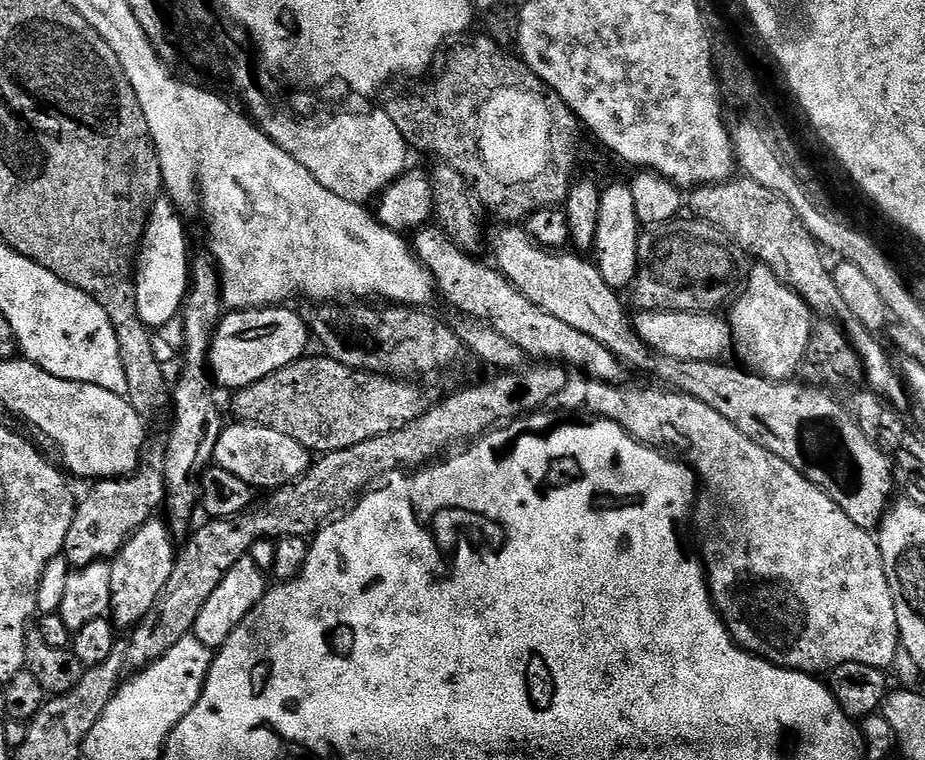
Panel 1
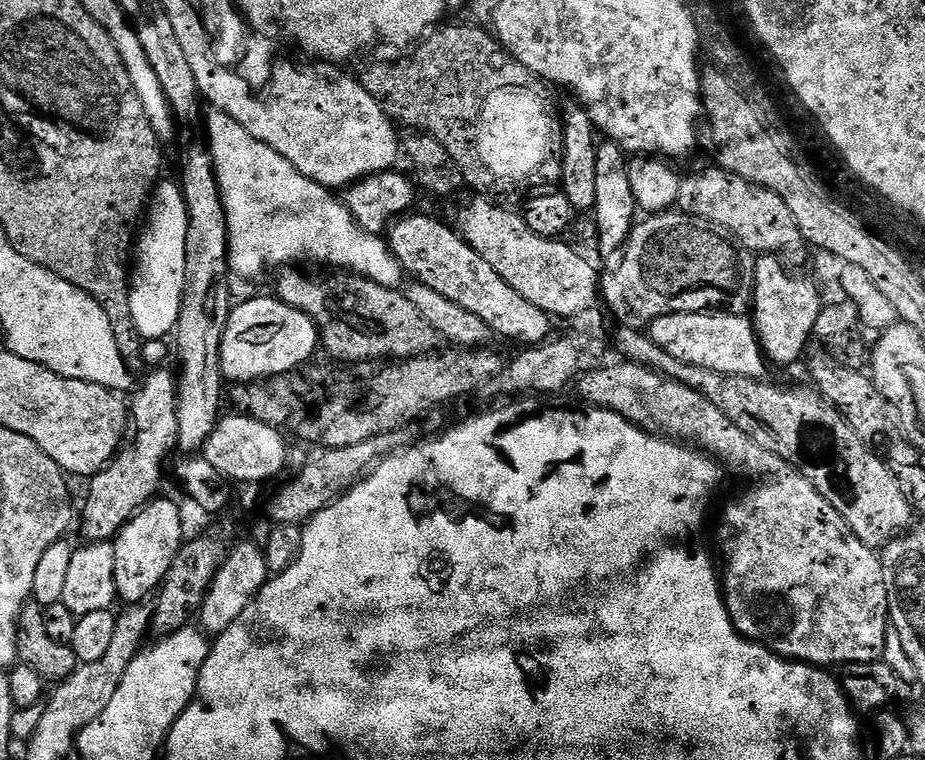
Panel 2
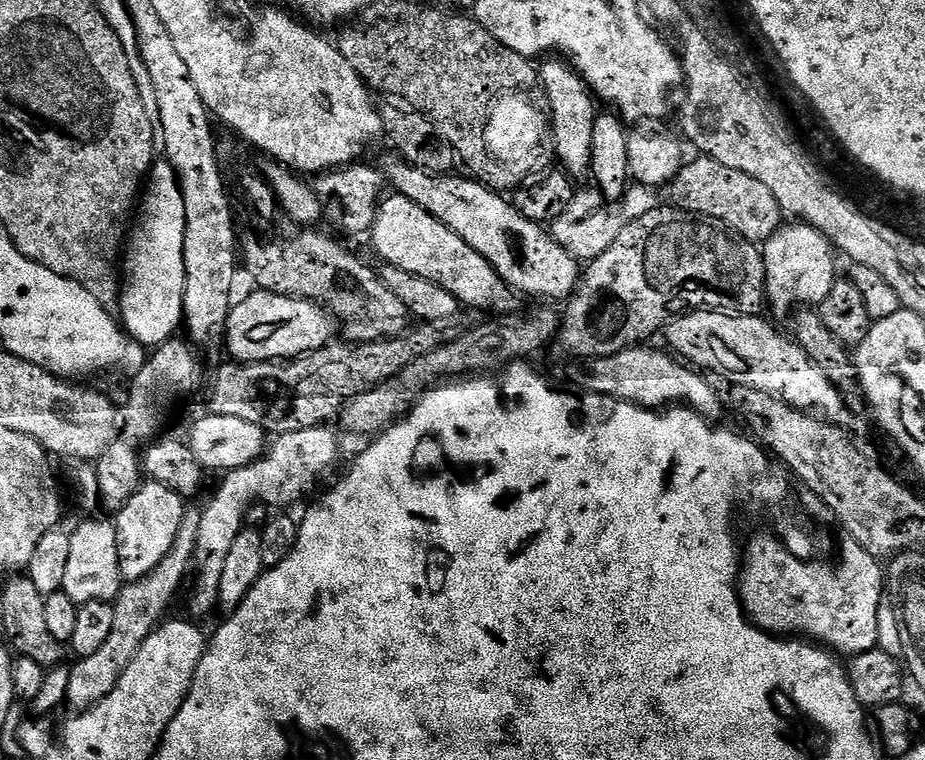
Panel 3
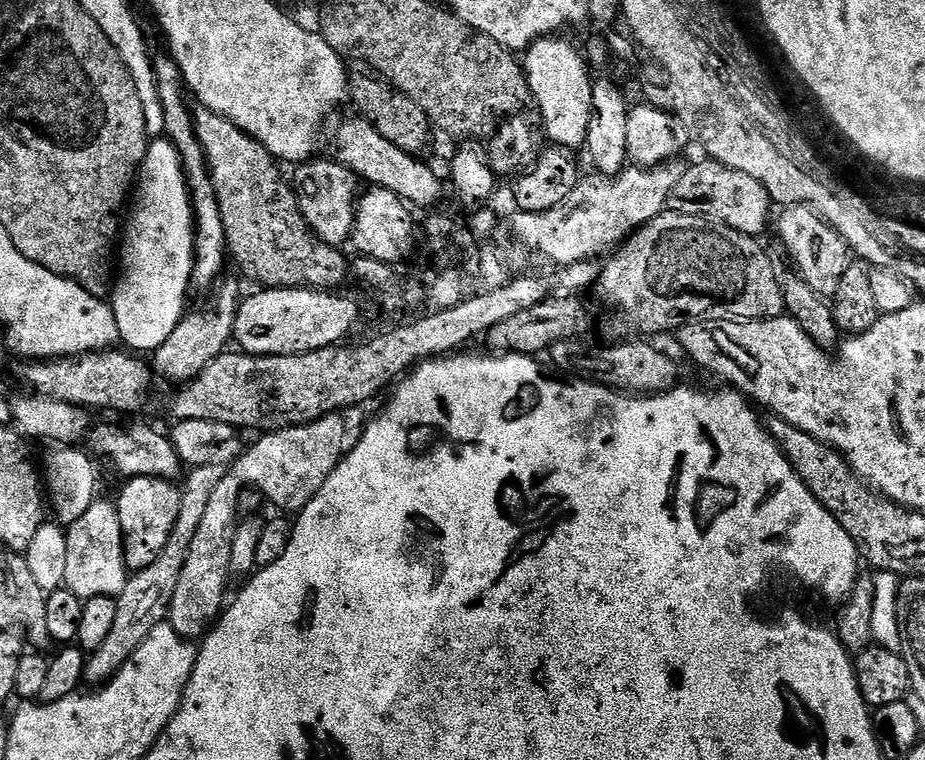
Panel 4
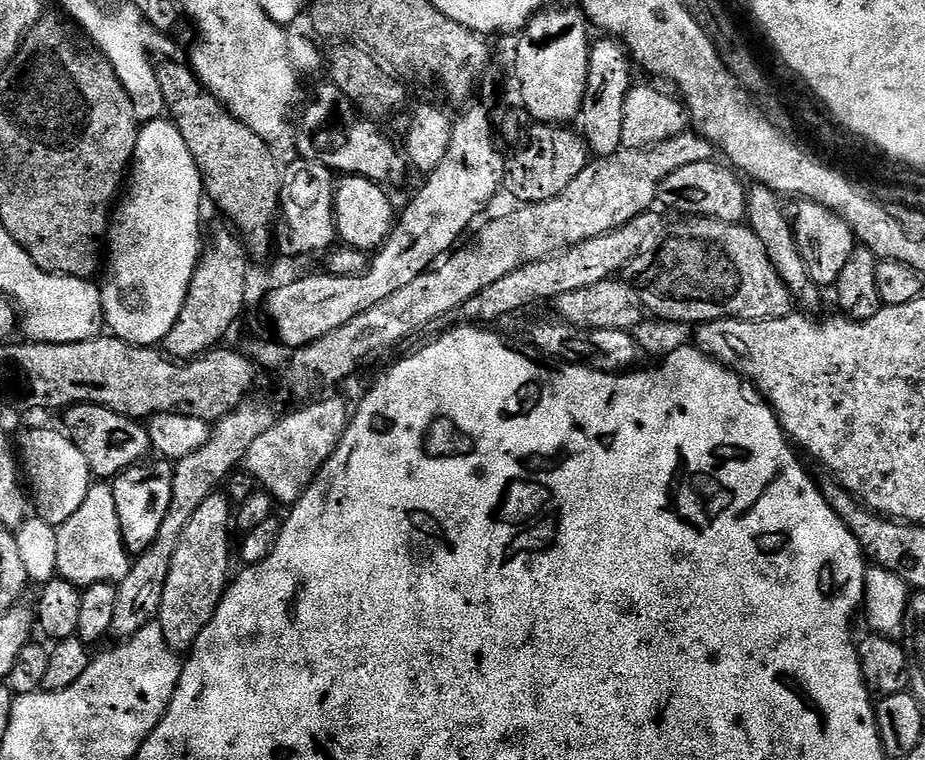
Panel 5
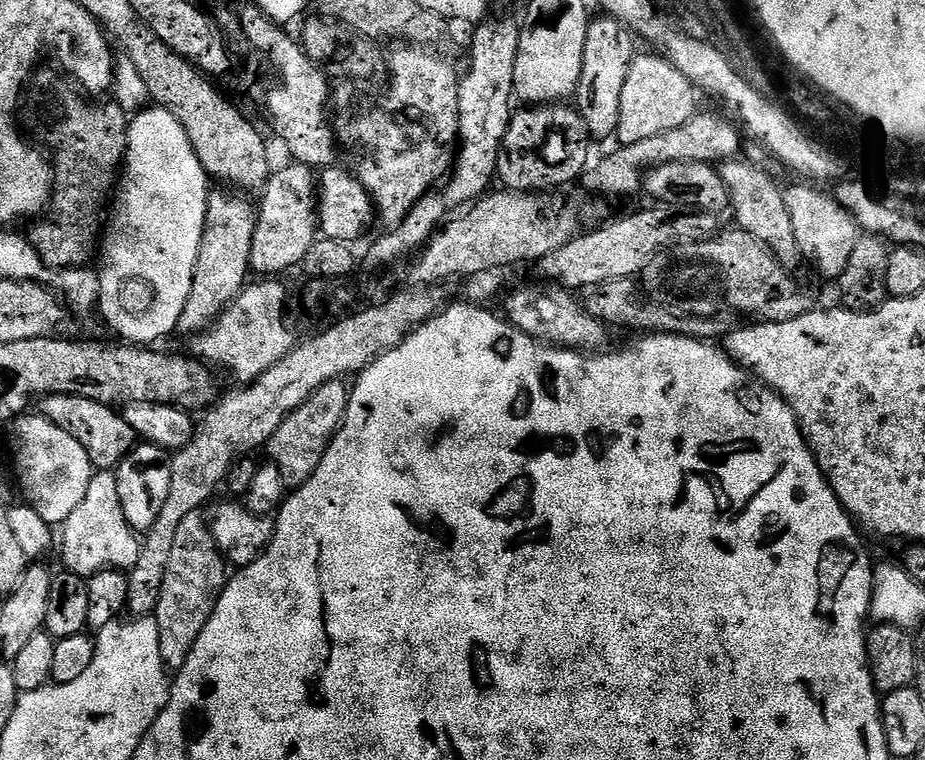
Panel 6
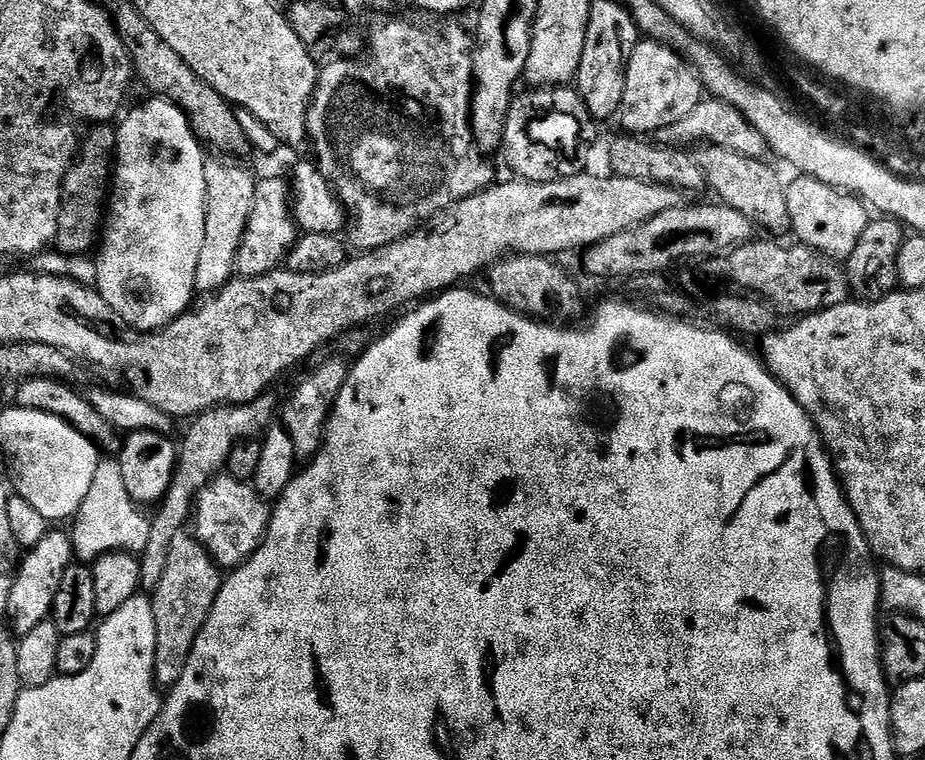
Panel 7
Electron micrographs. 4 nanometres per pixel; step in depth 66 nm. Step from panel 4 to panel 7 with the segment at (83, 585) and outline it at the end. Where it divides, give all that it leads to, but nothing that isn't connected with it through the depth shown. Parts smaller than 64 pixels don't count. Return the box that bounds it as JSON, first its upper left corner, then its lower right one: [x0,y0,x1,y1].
[70,459,152,562]

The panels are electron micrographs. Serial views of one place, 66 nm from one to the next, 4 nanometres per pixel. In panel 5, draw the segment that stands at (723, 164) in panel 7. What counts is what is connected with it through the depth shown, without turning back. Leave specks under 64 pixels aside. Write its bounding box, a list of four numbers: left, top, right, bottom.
[746,186,824,314]

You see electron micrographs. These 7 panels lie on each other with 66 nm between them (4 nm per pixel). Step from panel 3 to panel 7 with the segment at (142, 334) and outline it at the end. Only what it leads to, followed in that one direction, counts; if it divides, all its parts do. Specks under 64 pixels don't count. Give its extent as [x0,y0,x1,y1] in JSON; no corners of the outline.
[94,99,206,334]

